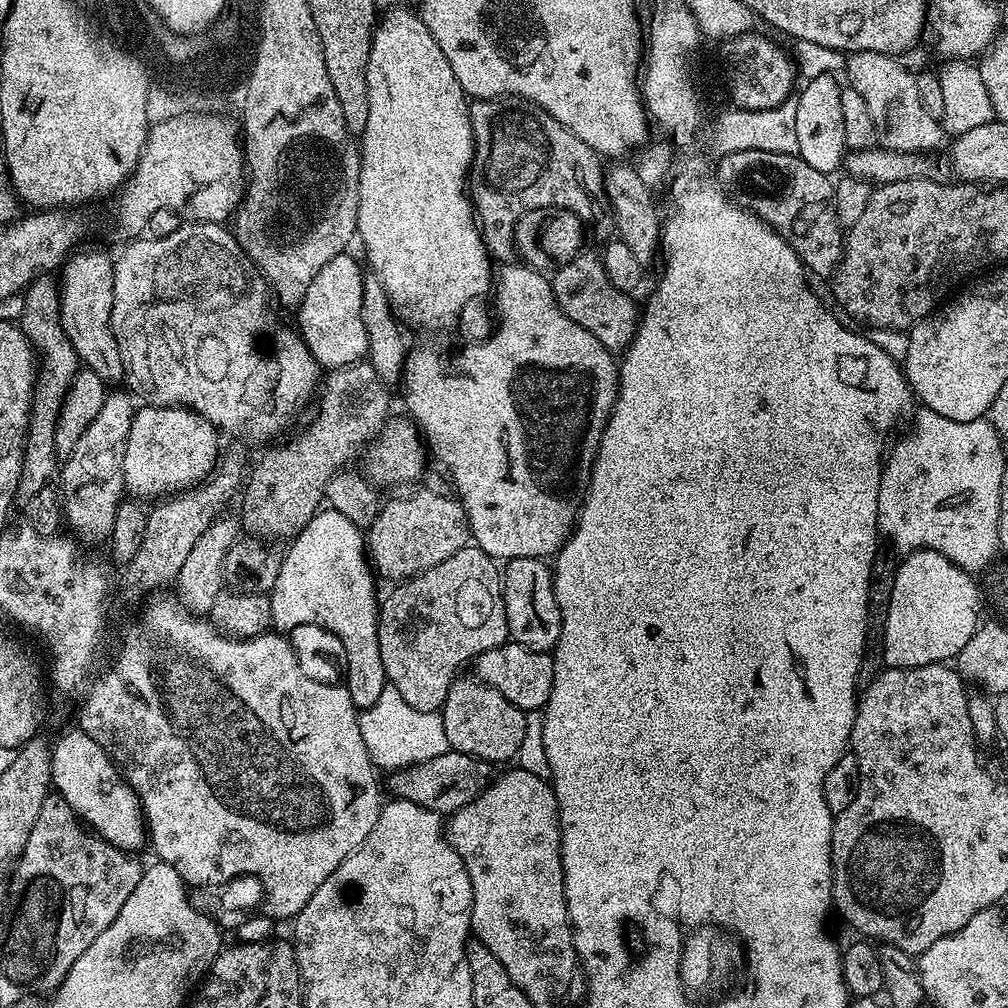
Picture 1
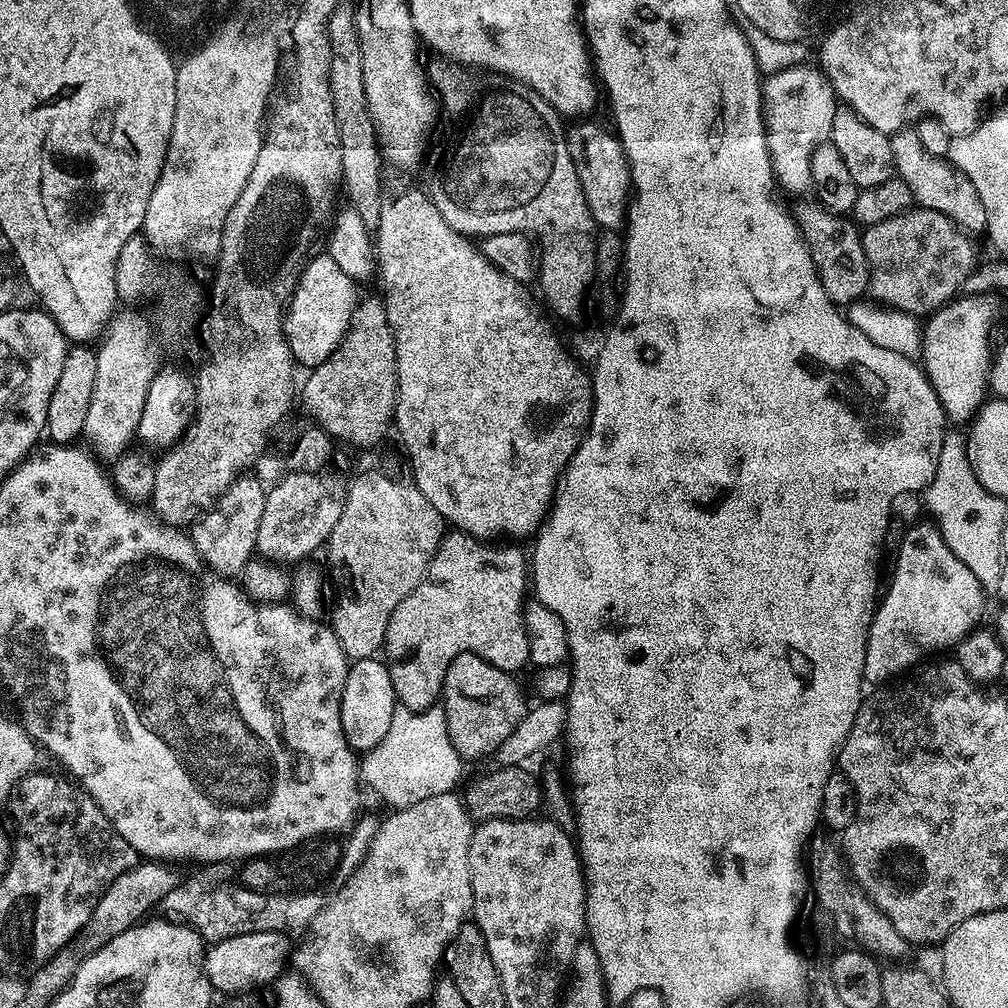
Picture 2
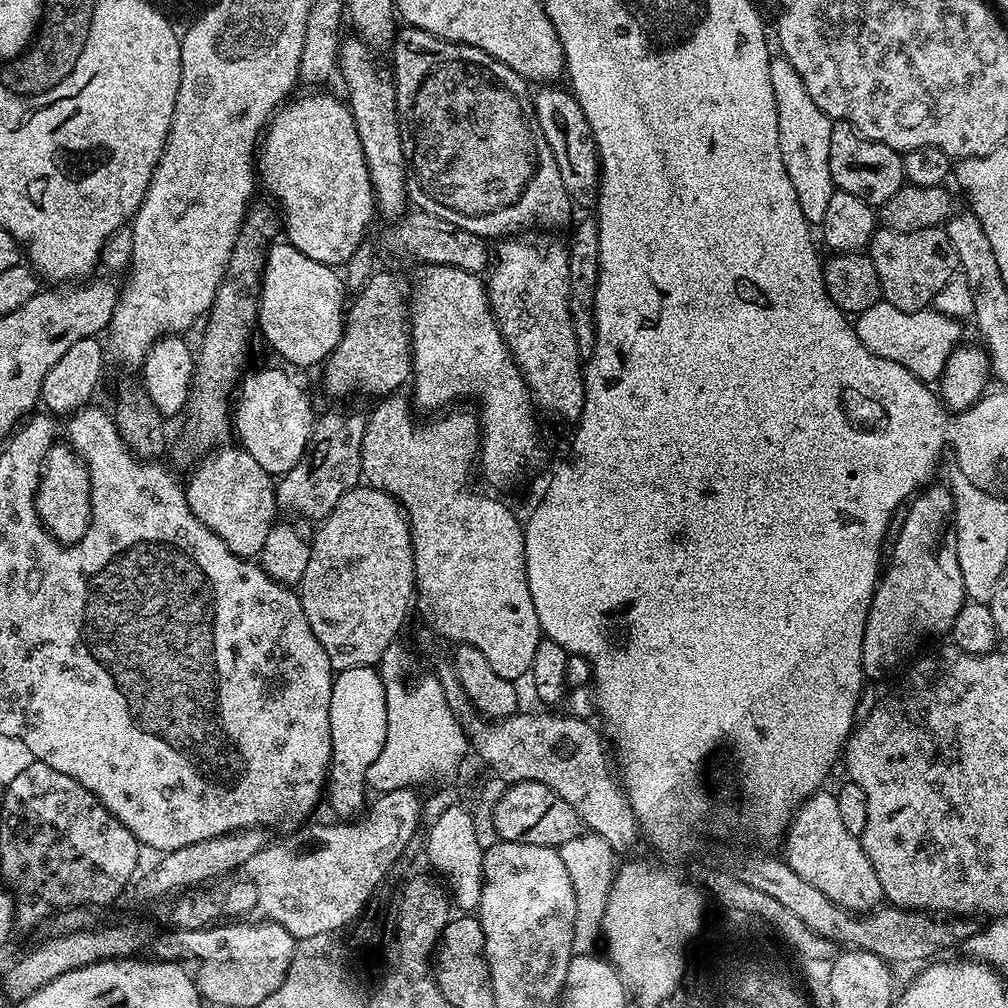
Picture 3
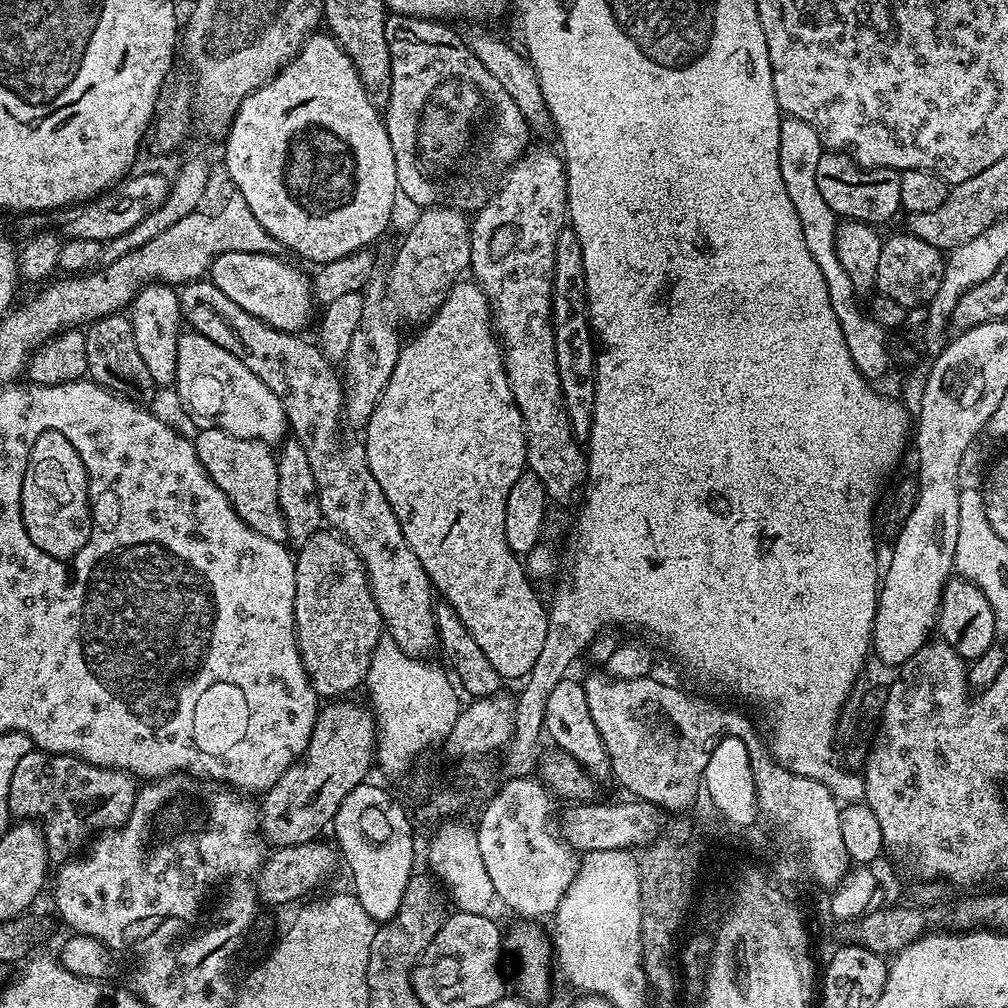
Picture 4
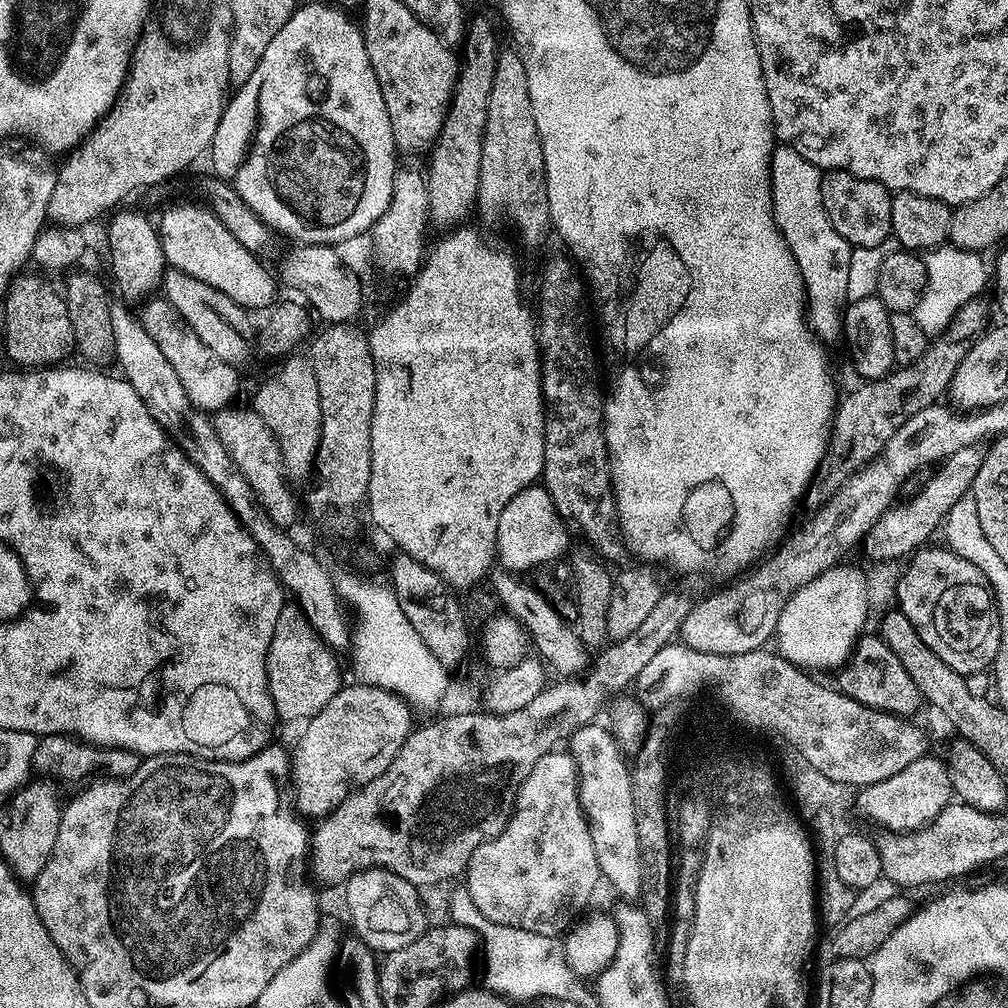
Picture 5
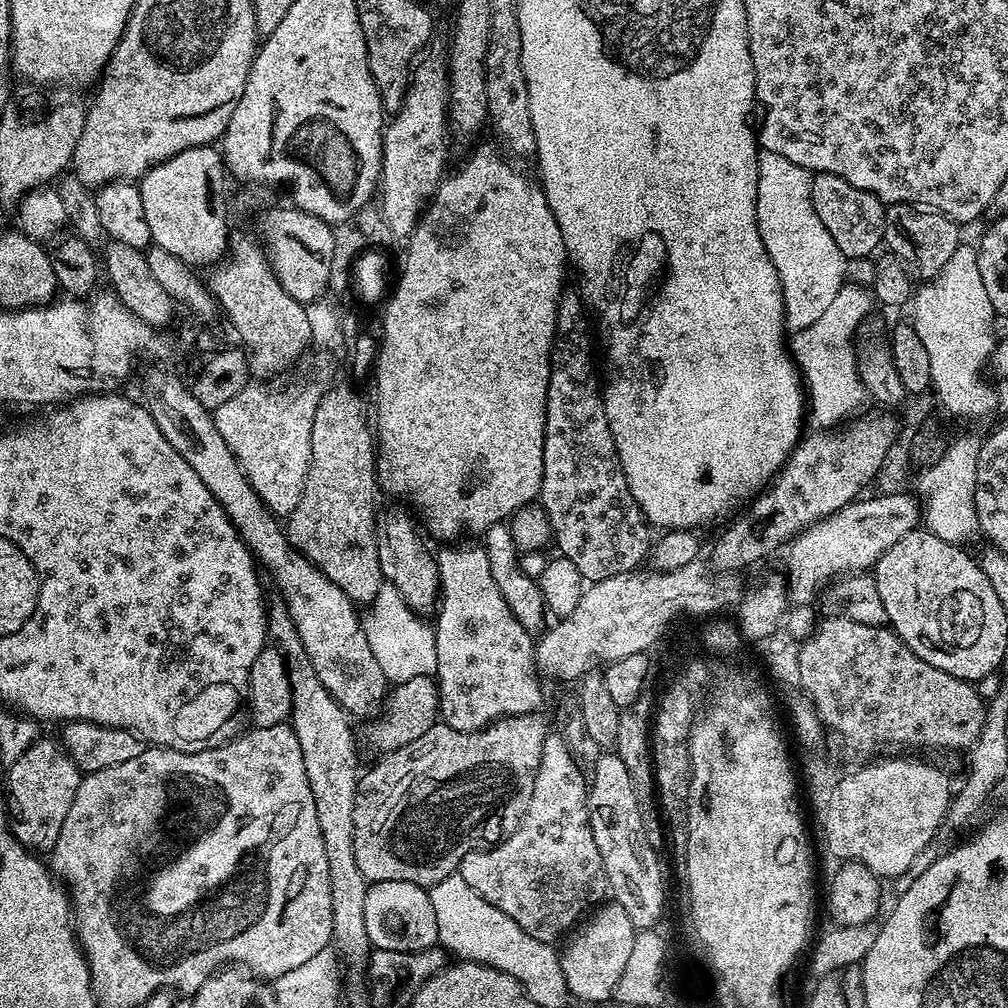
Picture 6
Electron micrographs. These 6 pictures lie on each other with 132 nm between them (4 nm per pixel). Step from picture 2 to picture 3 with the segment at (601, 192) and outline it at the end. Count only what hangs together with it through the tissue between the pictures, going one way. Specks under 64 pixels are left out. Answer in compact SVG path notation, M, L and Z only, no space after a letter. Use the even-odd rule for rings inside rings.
M544 86L539 93L535 93L536 113L538 122L542 126L542 134L550 146L556 159L558 170L561 171L562 184L566 194L577 209L595 209L600 198L600 151L590 130L590 122L586 122L586 114L571 91L564 92L560 86Z

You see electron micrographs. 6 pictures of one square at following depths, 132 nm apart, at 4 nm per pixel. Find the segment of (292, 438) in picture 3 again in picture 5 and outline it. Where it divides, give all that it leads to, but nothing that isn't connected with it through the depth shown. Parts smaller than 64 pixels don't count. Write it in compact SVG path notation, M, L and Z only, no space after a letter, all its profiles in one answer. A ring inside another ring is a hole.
M152 298L143 308L138 318L140 325L144 327L146 334L150 334L150 338L154 338L154 342L158 342L158 350L162 350L162 355L170 362L170 366L174 366L178 379L182 382L182 390L186 390L193 409L205 414L215 414L220 409L229 407L240 388L240 380L236 377L237 369L225 360L218 359L214 350L207 348L198 334L190 330L182 314L178 314L178 310L174 310L168 300Z

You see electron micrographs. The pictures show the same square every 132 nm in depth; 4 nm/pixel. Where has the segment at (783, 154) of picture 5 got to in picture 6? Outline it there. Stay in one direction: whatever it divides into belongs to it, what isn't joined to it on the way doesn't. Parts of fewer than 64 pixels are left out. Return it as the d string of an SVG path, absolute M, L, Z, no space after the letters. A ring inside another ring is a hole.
M760 152L756 199L758 234L762 234L762 246L766 246L766 254L770 254L770 262L774 262L778 274L784 299L784 327L789 333L806 330L810 322L816 322L846 283L846 257L814 210L812 177L807 168L790 162L790 158L782 158L782 154Z

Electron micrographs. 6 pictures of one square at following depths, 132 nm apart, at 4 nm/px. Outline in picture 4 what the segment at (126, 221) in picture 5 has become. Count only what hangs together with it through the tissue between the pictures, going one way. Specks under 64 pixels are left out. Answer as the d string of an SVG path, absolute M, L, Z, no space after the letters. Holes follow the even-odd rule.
M171 284L146 285L132 299L130 319L134 330L134 342L138 342L138 354L142 354L146 370L150 370L150 378L154 378L157 386L175 385L178 370L178 338L182 331L180 297L177 289Z

